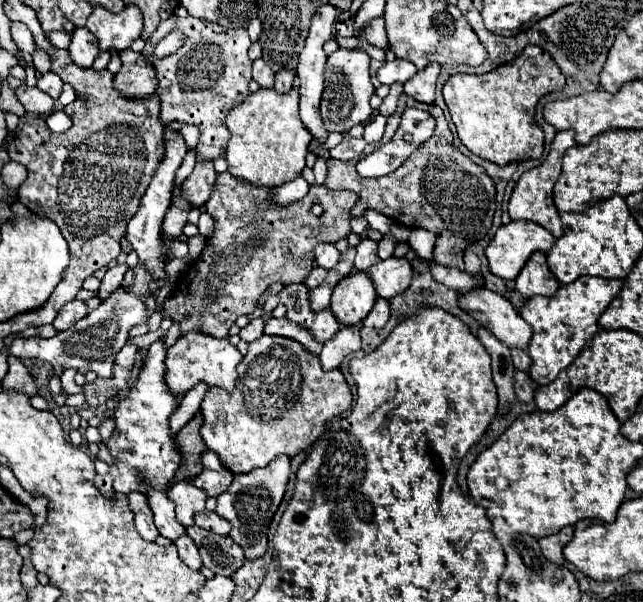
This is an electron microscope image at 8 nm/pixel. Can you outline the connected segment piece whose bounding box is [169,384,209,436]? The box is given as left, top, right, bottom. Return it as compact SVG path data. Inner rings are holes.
M197 384L195 388L191 388L189 392L185 392L181 396L177 410L169 418L169 426L171 426L173 436L199 412L199 406L201 406L201 402L203 402L203 398L205 398L207 392L209 392L207 384Z

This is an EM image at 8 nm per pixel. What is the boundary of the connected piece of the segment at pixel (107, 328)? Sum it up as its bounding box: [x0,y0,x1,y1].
[11,264,153,378]

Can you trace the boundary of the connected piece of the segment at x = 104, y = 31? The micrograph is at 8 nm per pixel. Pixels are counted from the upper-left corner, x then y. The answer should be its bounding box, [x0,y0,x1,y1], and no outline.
[87,4,143,50]

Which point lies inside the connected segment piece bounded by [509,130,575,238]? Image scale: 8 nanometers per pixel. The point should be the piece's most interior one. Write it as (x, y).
(532, 199)

